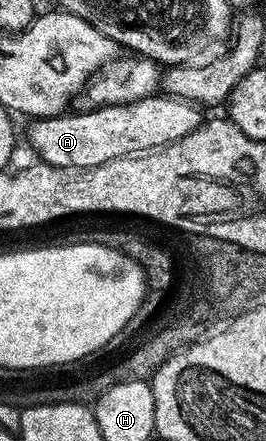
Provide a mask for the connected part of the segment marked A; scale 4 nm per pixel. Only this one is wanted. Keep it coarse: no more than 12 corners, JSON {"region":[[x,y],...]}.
{"region":[[149,95],[31,122],[46,165],[85,169],[202,124],[200,105]]}

